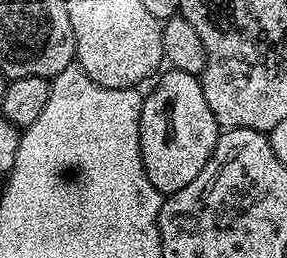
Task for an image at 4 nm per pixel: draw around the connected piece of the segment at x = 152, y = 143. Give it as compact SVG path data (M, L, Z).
M170 69L157 81L158 86L150 94L147 92L142 102L140 155L152 187L169 195L180 191L180 187L188 187L200 175L216 147L220 126L204 99L199 78Z

